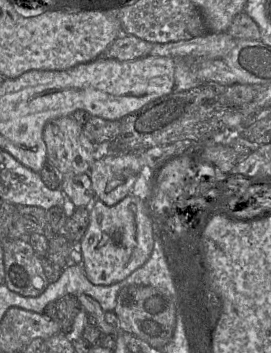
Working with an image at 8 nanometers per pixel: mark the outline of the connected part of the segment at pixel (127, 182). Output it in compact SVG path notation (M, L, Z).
M98 154L88 172L94 195L114 206L130 194L142 168L139 154Z

